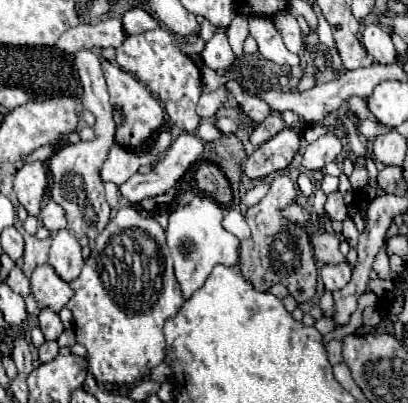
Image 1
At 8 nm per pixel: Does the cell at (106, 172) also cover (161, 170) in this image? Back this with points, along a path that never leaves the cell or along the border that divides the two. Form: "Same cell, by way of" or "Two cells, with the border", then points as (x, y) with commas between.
Two cells, with the border (119, 187), (121, 186), (121, 184), (124, 184), (131, 176), (133, 176), (133, 174), (136, 174), (139, 171)

